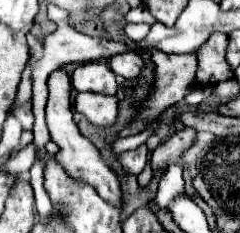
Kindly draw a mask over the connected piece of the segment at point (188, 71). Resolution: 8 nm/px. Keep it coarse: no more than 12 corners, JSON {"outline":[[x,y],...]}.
{"outline":[[155,49],[155,89],[135,123],[181,103],[195,87],[197,53],[169,55]]}

